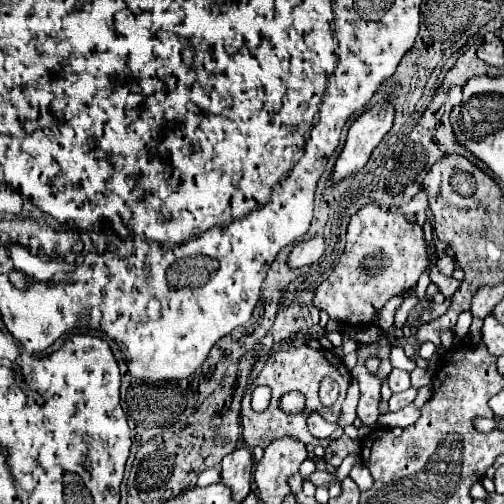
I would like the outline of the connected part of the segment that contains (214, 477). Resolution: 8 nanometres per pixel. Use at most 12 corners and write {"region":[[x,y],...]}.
{"region":[[210,467],[200,473],[198,485],[220,481],[220,471]]}

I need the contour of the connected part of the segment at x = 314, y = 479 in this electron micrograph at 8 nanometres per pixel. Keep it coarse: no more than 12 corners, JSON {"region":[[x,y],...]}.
{"region":[[318,471],[308,477],[316,487],[336,483],[328,471]]}

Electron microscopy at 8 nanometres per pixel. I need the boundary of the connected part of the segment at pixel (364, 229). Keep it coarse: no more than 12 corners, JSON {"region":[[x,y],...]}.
{"region":[[364,205],[314,305],[358,327],[426,271],[422,227]]}

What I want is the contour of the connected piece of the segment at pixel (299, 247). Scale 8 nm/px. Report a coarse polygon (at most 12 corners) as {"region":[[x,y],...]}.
{"region":[[312,237],[296,243],[286,263],[298,269],[318,261],[324,239]]}

